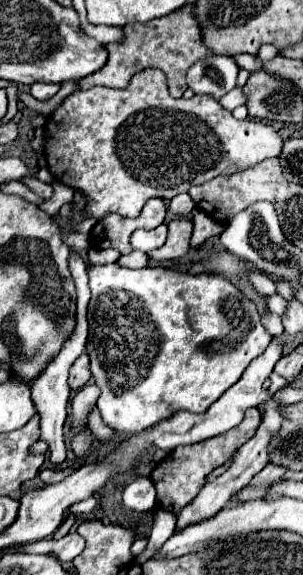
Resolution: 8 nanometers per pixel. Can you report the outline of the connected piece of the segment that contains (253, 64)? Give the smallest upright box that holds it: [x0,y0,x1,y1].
[235,54,263,72]

